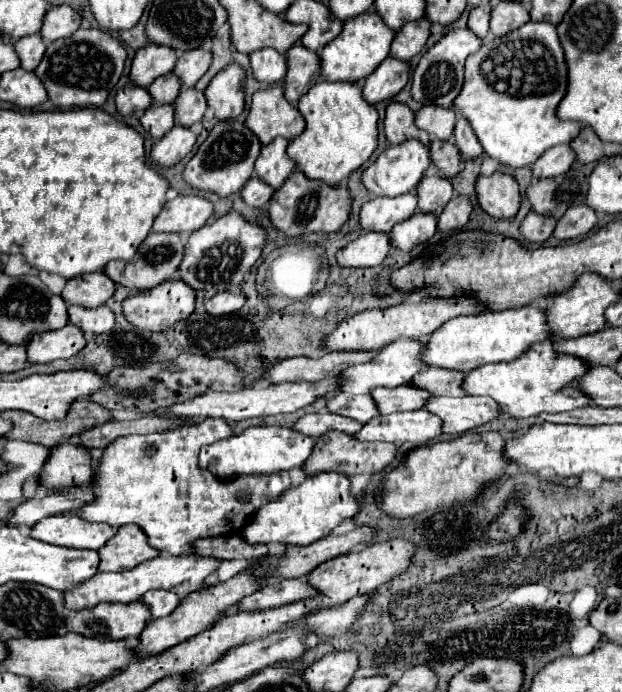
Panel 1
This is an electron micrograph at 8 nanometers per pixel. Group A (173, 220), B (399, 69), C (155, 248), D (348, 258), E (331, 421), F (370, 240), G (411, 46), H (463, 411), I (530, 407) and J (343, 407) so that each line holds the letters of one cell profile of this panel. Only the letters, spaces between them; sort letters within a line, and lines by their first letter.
A
B
C
D F
E
G
H
I
J

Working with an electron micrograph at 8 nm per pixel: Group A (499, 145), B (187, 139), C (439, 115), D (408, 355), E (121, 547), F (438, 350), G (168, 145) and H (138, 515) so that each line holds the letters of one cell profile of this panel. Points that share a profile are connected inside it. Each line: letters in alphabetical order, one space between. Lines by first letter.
A
B G
C
D
E
F
H

